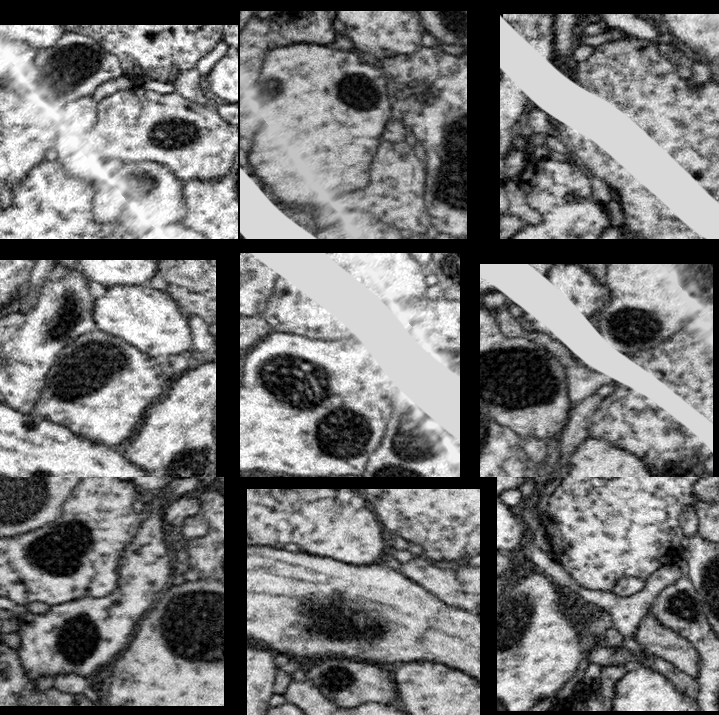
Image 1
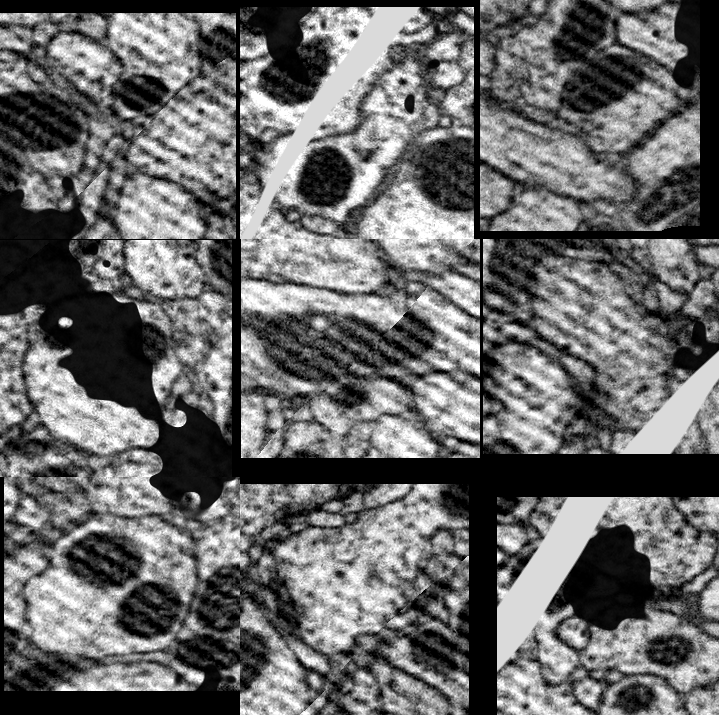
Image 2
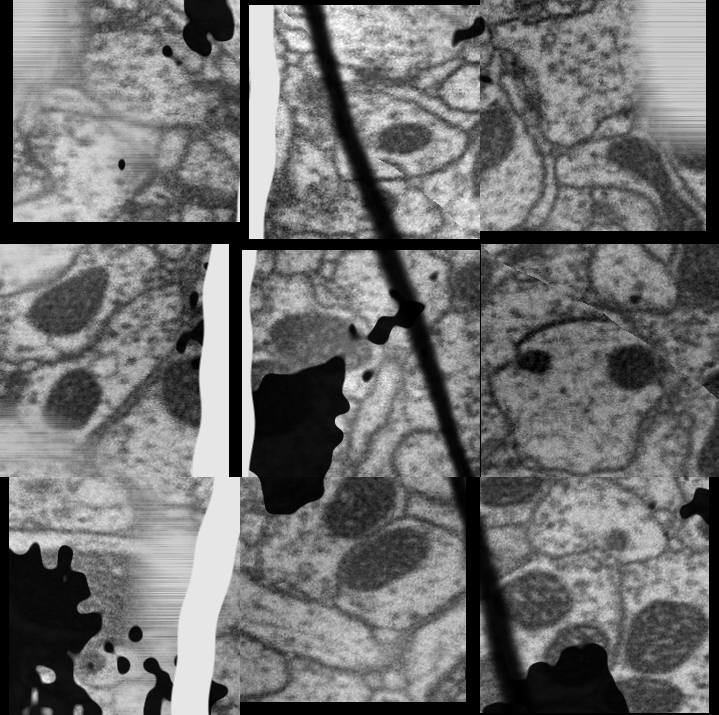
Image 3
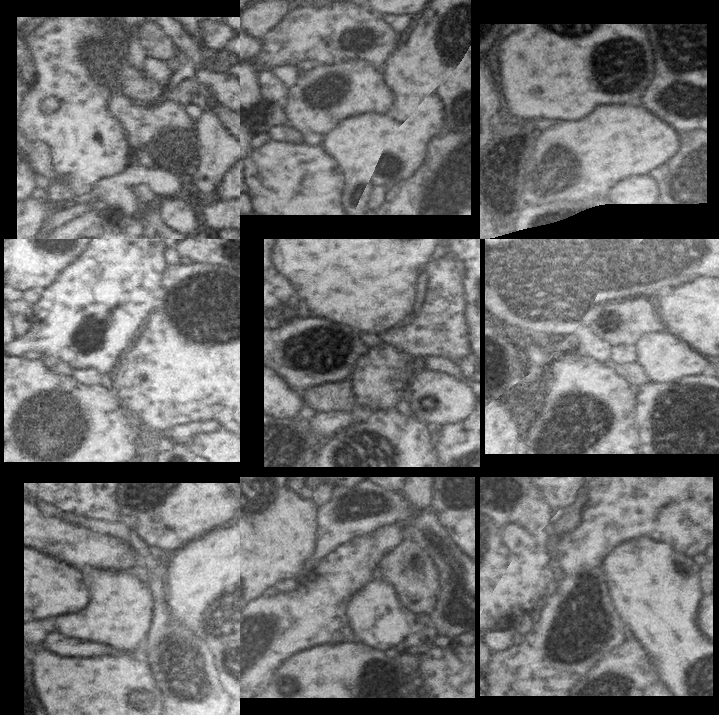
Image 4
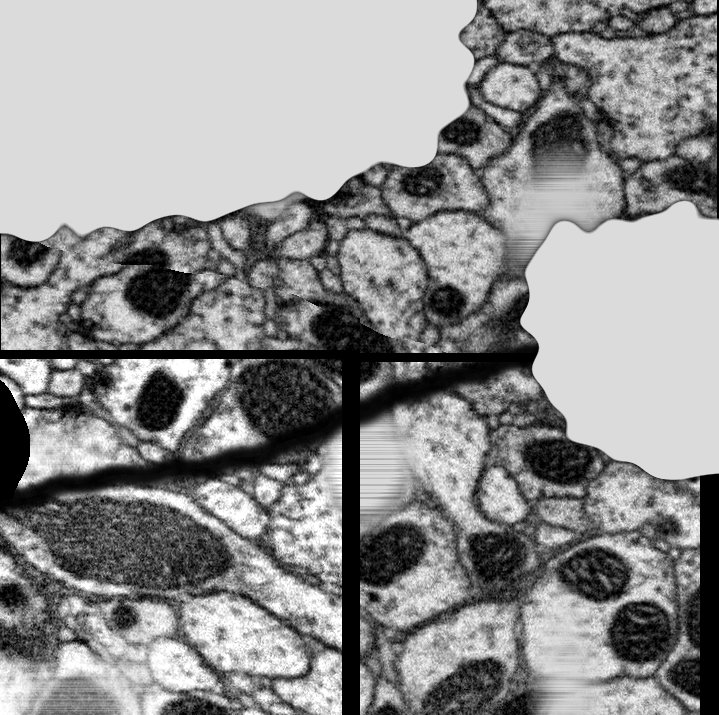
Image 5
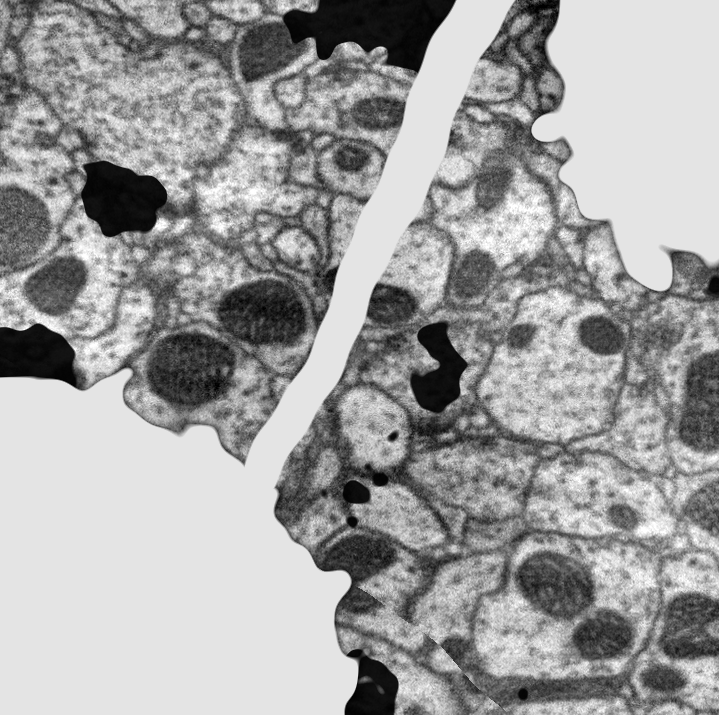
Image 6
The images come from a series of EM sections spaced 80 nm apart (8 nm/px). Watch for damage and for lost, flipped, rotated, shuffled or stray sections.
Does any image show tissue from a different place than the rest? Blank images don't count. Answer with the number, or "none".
none

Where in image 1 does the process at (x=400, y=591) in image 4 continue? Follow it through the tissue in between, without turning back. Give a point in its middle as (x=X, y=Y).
(x=661, y=641)

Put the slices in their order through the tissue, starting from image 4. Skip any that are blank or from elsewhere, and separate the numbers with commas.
4, 5, 3, 2, 1, 6

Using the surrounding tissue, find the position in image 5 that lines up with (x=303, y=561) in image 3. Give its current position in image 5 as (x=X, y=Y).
(x=318, y=540)

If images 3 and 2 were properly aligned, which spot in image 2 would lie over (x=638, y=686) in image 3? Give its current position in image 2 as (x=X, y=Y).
(x=206, y=642)

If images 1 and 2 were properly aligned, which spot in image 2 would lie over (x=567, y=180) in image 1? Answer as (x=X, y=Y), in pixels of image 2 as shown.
(x=531, y=362)

